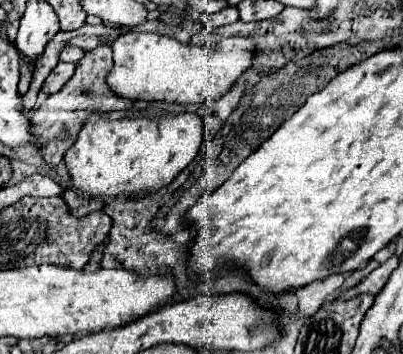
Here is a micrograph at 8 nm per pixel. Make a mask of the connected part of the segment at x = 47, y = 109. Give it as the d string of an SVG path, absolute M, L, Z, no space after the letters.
M99 46L85 52L85 56L76 65L75 74L65 86L57 94L51 94L37 108L37 112L33 112L33 116L31 116L33 126L35 126L35 134L41 138L39 148L41 148L43 156L49 164L59 164L63 160L63 154L67 152L67 148L73 146L73 142L76 141L89 112L93 112L93 110L113 112L113 110L127 108L127 104L141 104L141 100L121 98L121 96L117 96L109 90L105 78L109 76L109 70L113 68L113 56L110 46Z

